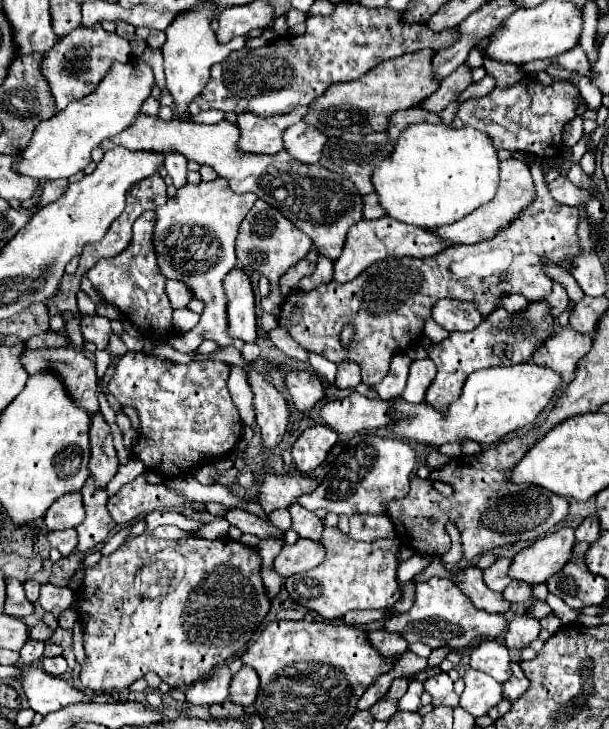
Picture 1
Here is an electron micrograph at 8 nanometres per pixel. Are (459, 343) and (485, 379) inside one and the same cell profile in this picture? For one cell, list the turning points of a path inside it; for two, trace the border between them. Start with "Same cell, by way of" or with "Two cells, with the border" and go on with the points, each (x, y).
Two cells, with the border (441, 411), (444, 415), (448, 414), (448, 407), (461, 397), (464, 383), (473, 372), (498, 365), (513, 365), (532, 361)

